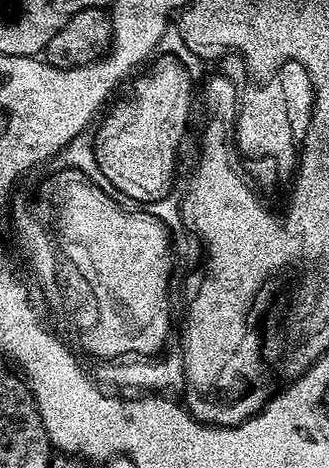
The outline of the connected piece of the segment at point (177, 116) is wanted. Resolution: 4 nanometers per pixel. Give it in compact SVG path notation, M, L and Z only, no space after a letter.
M161 55L132 85L127 99L98 120L95 139L93 135L89 143L90 162L101 171L100 184L114 189L131 205L152 205L172 194L175 154L191 115L191 75L181 60Z

